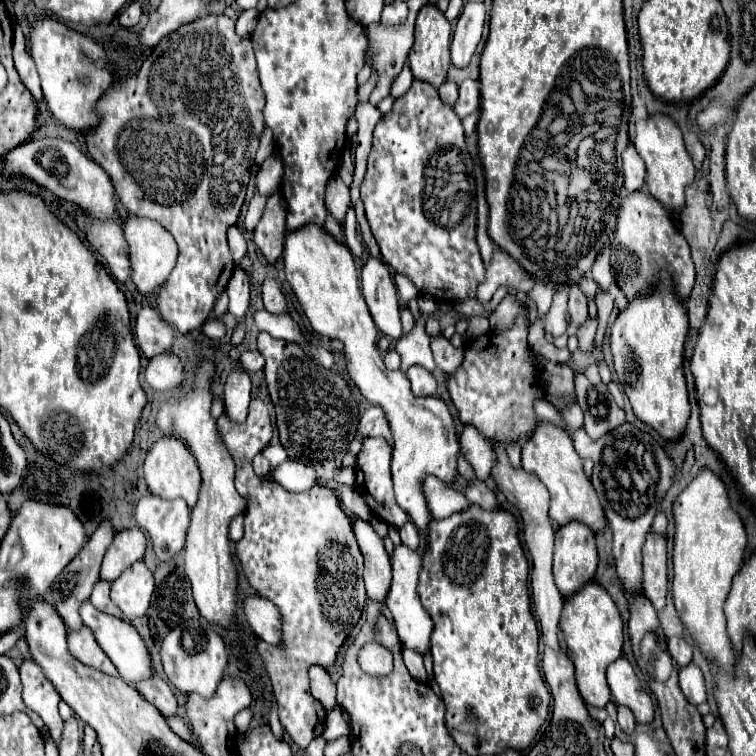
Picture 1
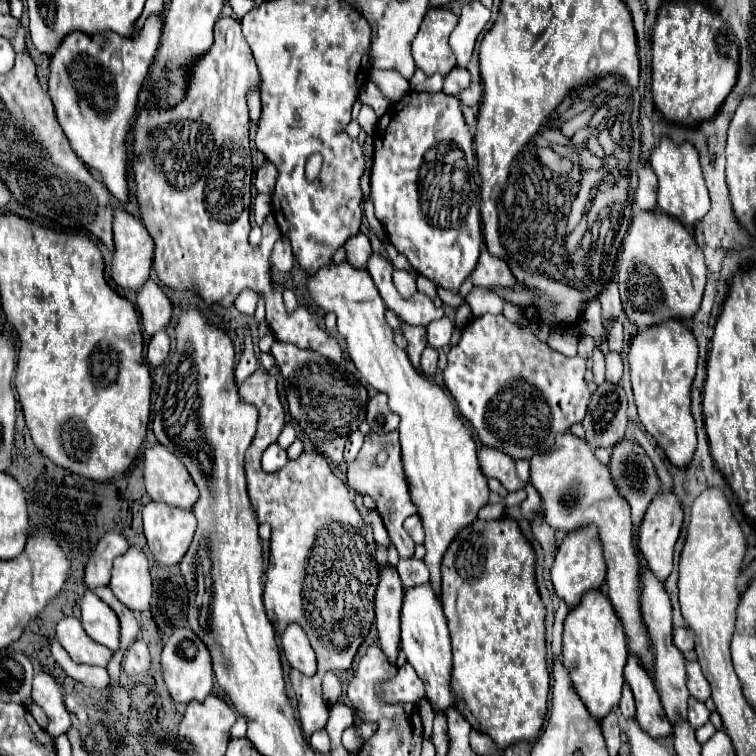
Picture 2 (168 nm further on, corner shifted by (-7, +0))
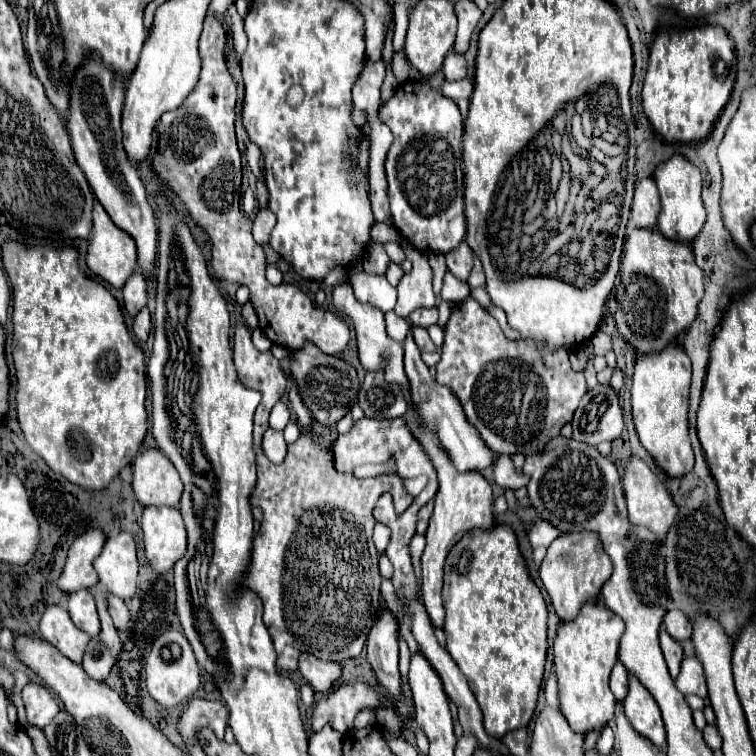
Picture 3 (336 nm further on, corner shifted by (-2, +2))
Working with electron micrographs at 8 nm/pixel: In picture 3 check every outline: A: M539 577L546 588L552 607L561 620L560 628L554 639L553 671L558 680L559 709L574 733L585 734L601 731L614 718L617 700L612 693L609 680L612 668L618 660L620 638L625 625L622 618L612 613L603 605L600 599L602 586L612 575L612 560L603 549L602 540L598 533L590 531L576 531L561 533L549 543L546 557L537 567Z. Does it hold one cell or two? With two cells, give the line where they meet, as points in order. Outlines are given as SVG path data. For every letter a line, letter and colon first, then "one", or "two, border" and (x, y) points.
A: two, border (597, 600), (594, 599), (586, 602), (572, 619), (561, 622)

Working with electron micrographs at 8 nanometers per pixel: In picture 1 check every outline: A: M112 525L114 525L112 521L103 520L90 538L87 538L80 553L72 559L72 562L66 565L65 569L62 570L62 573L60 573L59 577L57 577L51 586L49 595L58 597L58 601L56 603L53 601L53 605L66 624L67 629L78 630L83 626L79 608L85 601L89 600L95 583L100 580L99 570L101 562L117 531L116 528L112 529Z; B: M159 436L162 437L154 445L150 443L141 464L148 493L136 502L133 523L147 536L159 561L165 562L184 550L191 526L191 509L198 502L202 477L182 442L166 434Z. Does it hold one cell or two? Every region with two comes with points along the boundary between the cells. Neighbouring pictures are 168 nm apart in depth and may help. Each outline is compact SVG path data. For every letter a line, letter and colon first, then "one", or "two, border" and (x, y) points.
A: one
B: two, border (148, 493), (166, 499), (179, 497), (190, 509)

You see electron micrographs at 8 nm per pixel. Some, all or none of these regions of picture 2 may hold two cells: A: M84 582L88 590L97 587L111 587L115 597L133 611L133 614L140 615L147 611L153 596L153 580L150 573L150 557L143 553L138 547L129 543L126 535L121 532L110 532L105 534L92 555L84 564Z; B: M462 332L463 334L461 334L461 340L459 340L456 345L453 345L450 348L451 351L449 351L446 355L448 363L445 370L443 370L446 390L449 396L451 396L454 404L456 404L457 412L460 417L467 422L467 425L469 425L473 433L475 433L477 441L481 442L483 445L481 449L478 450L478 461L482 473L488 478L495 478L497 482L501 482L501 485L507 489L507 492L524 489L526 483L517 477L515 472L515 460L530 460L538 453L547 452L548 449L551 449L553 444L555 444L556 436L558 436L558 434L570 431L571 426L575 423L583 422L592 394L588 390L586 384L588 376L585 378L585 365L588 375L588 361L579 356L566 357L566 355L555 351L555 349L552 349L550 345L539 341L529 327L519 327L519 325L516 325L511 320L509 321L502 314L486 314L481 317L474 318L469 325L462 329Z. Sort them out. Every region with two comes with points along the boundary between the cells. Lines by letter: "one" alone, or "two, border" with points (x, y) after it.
A: two, border (131, 545), (111, 564), (108, 586)
B: two, border (483, 445), (489, 445), (504, 452), (514, 460)

